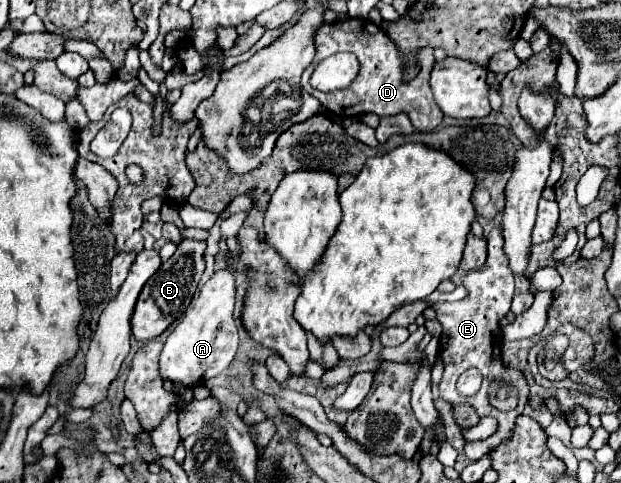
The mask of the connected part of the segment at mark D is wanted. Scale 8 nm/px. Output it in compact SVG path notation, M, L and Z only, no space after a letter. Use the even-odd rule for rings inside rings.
M343 18L343 20L335 20L331 24L325 24L321 28L321 32L317 34L317 56L313 60L313 64L303 72L303 90L307 90L311 96L319 98L321 104L337 114L337 116L359 116L359 114L367 114L373 112L377 116L393 116L393 114L407 114L411 124L417 130L431 130L437 124L441 124L443 114L441 110L435 106L435 100L431 96L431 88L429 88L429 70L435 62L433 58L433 48L425 48L423 54L423 66L419 66L419 72L415 78L403 78L403 66L405 66L405 58L401 58L401 50L397 52L397 46L393 46L393 42L389 42L389 38L385 38L383 30L379 26L375 26L371 20L365 18ZM337 52L353 52L359 62L361 62L361 72L355 78L355 82L347 88L347 90L337 90L331 94L319 94L311 84L309 84L309 76L315 70L315 64L319 62L319 58L325 58L329 54L337 54Z

